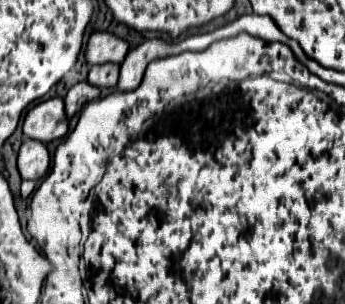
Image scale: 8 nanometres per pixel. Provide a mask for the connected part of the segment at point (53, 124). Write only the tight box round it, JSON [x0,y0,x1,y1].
[23,97,69,143]

